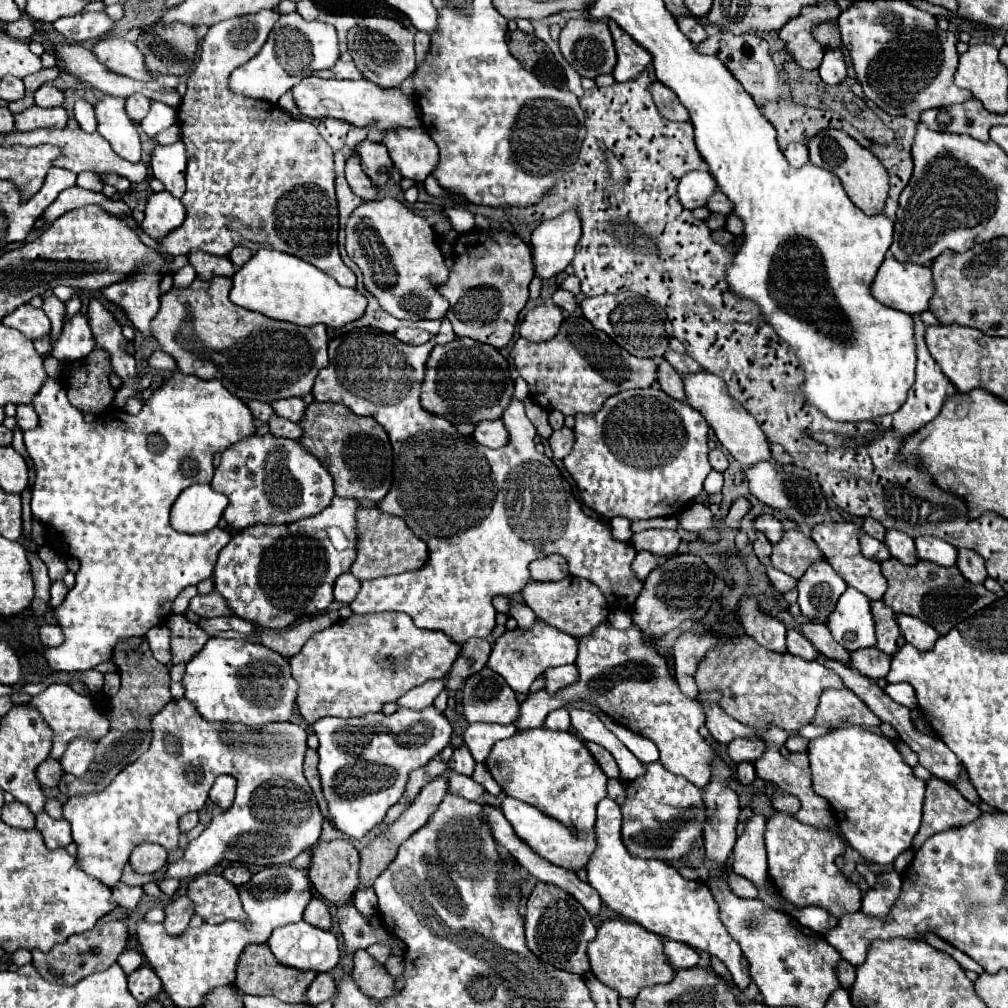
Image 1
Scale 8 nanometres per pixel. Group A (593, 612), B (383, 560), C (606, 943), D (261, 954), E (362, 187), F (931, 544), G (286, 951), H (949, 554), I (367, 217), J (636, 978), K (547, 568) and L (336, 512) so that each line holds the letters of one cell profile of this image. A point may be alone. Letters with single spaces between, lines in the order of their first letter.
A
B
C J
D
E
F H
G
I
K
L

